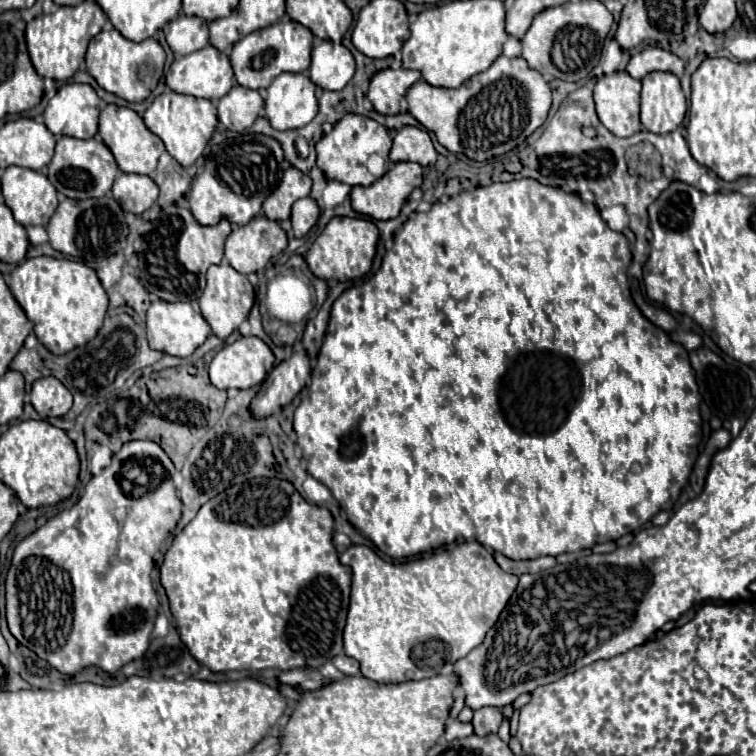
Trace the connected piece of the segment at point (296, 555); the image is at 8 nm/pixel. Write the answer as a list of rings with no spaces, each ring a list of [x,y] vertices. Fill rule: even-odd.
[[[257,477],[243,485],[229,487],[227,491],[219,493],[217,497],[209,499],[197,513],[197,517],[173,539],[173,545],[165,553],[165,561],[161,565],[161,585],[167,593],[171,613],[177,621],[177,631],[191,651],[191,655],[211,671],[263,671],[275,669],[289,671],[295,667],[311,667],[319,669],[323,663],[333,659],[335,655],[343,653],[343,627],[349,607],[349,589],[351,589],[351,569],[339,563],[337,551],[333,547],[333,517],[325,507],[307,503],[297,489],[283,479],[265,479]]]

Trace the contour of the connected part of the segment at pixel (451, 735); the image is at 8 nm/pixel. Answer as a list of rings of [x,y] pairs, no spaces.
[[[449,719],[445,727],[445,739],[453,741],[459,737],[469,737],[473,733],[473,723],[461,723],[459,719]]]

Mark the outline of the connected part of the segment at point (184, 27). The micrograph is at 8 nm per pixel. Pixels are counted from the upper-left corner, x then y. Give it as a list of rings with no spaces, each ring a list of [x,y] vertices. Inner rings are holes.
[[[177,17],[167,27],[167,43],[173,53],[189,55],[191,51],[199,51],[209,43],[207,23],[199,17]]]

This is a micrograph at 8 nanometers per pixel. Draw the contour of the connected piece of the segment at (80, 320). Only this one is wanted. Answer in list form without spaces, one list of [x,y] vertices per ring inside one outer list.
[[[53,257],[27,259],[11,273],[9,289],[33,323],[35,337],[53,355],[65,355],[67,351],[89,343],[97,335],[107,313],[105,289],[95,271],[79,261]]]

